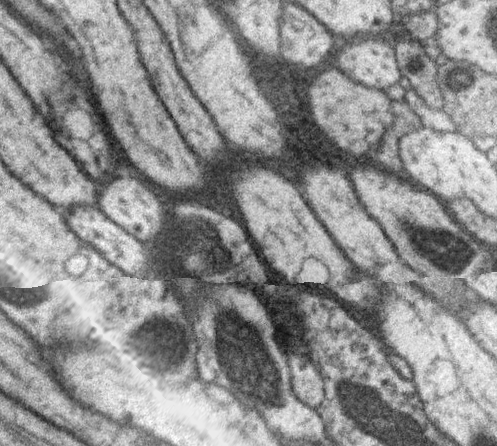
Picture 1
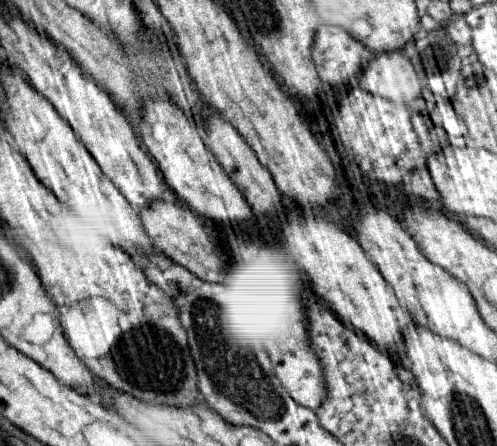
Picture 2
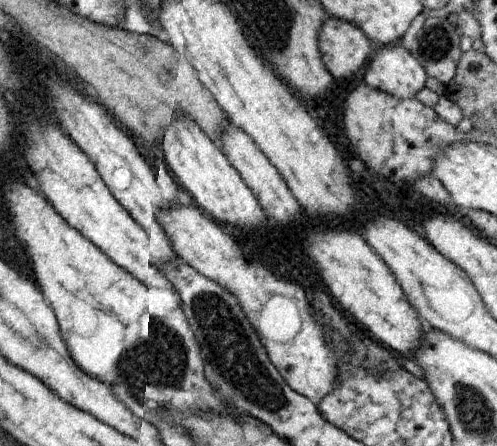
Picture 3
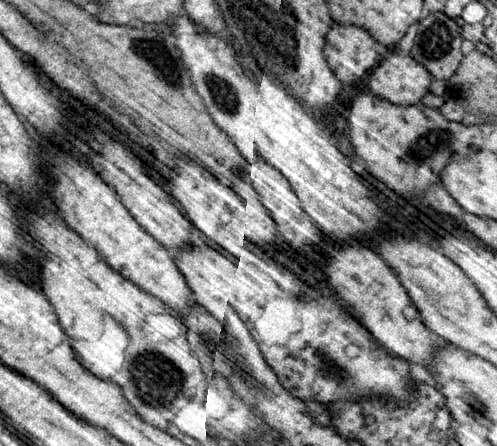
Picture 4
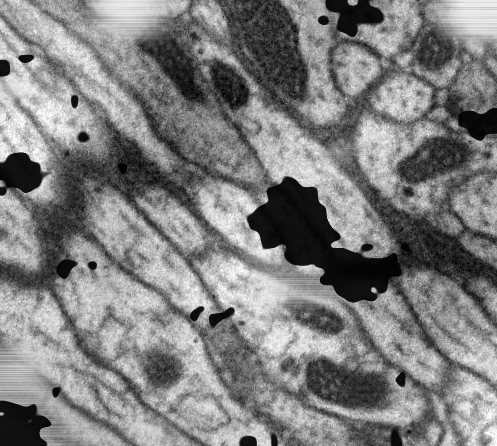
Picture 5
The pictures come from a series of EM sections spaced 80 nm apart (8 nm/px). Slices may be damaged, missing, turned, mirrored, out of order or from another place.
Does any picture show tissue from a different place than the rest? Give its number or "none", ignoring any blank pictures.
none

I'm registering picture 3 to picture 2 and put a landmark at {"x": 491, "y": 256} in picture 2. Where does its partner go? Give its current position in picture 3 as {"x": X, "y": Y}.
{"x": 492, "y": 244}

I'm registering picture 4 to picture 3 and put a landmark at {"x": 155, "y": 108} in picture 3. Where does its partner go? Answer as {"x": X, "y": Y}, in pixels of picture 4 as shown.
{"x": 154, "y": 107}

